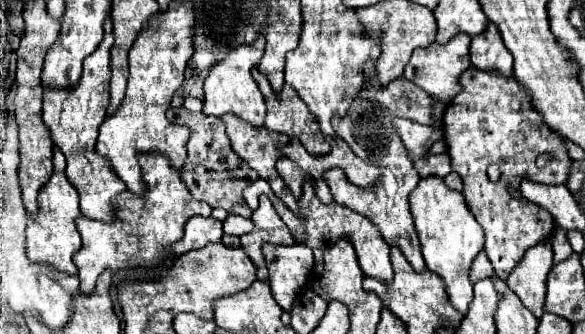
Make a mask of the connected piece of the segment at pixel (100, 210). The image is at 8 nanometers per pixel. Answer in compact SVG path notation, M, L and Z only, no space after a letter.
M111 20L105 22L105 38L83 64L83 76L73 90L45 90L43 94L43 122L51 132L53 144L67 160L67 178L77 188L83 216L99 222L117 220L115 198L125 192L125 184L113 174L109 162L95 154L99 126L105 120L105 106L109 102L109 48L113 46Z

